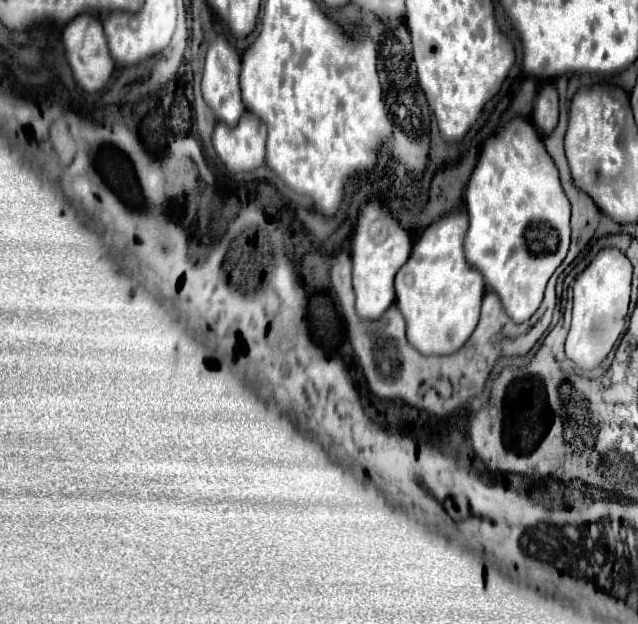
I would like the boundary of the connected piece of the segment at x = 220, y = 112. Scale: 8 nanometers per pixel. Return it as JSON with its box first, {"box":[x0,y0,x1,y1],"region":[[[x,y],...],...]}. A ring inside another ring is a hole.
{"box":[201,35,245,127],"region":[[[219,35],[207,51],[205,57],[205,69],[203,69],[203,81],[201,81],[201,91],[203,91],[203,99],[205,103],[211,107],[211,111],[215,113],[217,121],[235,127],[239,123],[239,117],[245,111],[245,105],[241,103],[241,89],[239,89],[239,71],[241,71],[241,55],[235,51],[233,45],[229,45],[229,41]]]}

